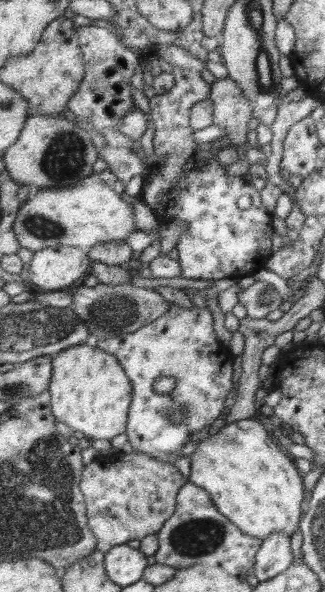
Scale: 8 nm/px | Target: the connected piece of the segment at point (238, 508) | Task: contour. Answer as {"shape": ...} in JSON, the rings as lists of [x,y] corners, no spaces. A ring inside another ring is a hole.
{"shape":[[[259,417],[240,419],[235,423],[230,423],[223,426],[215,435],[208,435],[206,438],[202,438],[198,444],[198,448],[190,457],[191,473],[187,481],[194,483],[198,487],[203,488],[205,492],[209,493],[211,501],[215,504],[217,511],[220,511],[221,515],[229,519],[242,533],[255,537],[255,539],[263,540],[273,535],[273,533],[285,533],[289,539],[291,539],[294,532],[299,528],[299,523],[302,521],[302,509],[301,503],[305,499],[305,492],[303,492],[303,480],[301,472],[296,468],[294,459],[281,447],[275,440],[275,436],[272,436],[265,430],[263,422],[259,421]]]}

